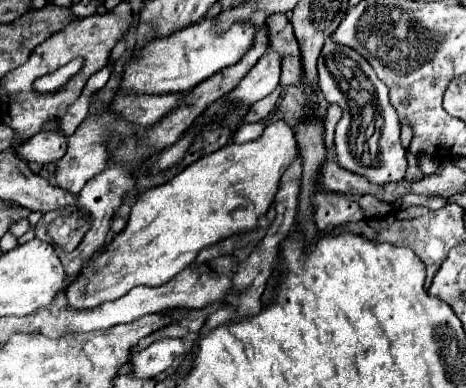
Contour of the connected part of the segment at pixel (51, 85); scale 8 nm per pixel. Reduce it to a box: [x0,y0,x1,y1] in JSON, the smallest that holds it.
[33,60,83,94]

